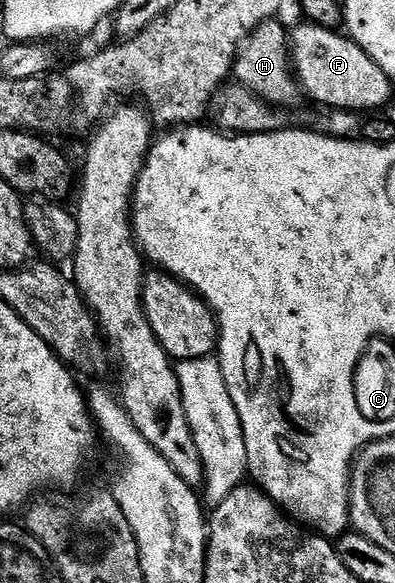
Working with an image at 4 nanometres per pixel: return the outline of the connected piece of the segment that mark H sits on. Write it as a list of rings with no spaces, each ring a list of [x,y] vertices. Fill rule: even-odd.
[[[271,20],[257,26],[251,32],[234,59],[232,74],[237,85],[248,88],[260,100],[264,100],[270,106],[287,108],[286,106],[294,106],[298,101],[303,101],[304,94],[292,69],[287,27],[282,27],[280,23],[281,21]]]

